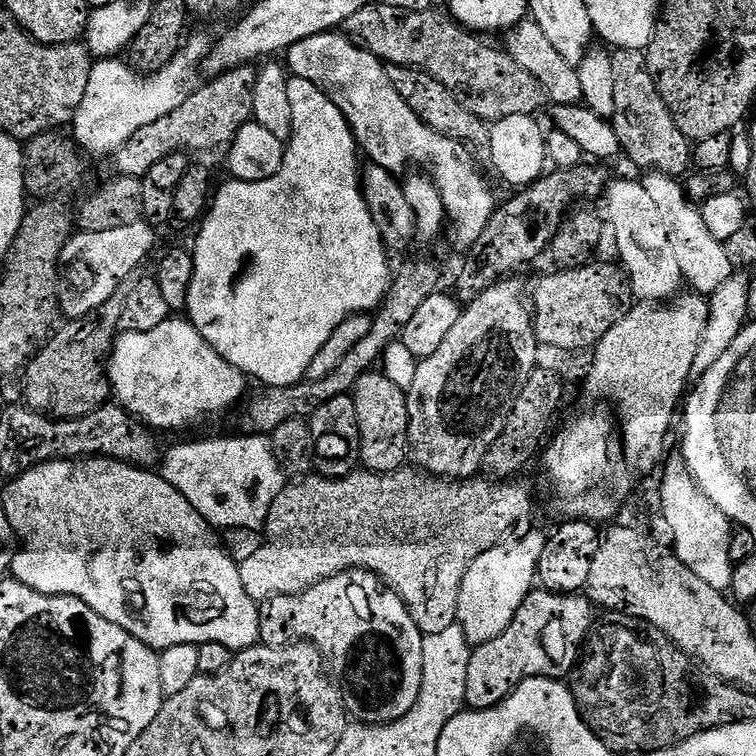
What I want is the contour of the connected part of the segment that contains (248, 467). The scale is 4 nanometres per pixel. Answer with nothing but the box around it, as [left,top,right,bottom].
[162,434,286,529]

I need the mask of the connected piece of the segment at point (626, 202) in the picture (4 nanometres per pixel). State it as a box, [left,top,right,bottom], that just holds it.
[606,179,685,302]

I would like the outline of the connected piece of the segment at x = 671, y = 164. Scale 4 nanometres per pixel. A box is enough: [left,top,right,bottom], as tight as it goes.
[610,48,694,177]

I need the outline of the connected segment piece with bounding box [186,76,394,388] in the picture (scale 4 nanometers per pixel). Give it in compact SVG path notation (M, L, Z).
M292 76L286 90L290 97L290 115L294 117L294 126L292 136L286 142L282 166L278 174L265 180L246 182L232 178L229 179L229 184L224 184L221 188L219 185L215 189L210 201L211 207L199 225L201 228L196 236L196 248L191 249L194 258L194 282L190 282L190 298L186 309L187 319L191 320L198 334L202 334L202 338L206 338L206 342L210 342L210 346L214 346L214 350L218 350L218 354L222 354L222 358L230 362L230 366L234 366L253 381L261 380L261 385L269 388L290 386L305 379L310 362L314 362L318 350L322 350L322 346L330 342L330 334L334 334L334 330L342 326L347 316L359 316L379 309L388 294L388 285L392 283L394 275L393 269L388 269L389 249L385 248L382 234L378 226L374 226L374 218L370 218L370 210L366 206L362 191L362 160L358 155L358 145L352 128L346 122L342 110L338 110L338 106L330 102L328 95L306 78Z

